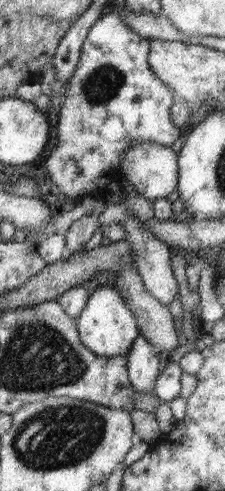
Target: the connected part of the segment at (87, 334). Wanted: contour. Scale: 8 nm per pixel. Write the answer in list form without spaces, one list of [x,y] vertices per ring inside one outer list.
[[[102,286],[89,296],[84,310],[77,318],[77,331],[86,348],[100,356],[126,356],[132,343],[140,336],[137,320],[116,288]]]

